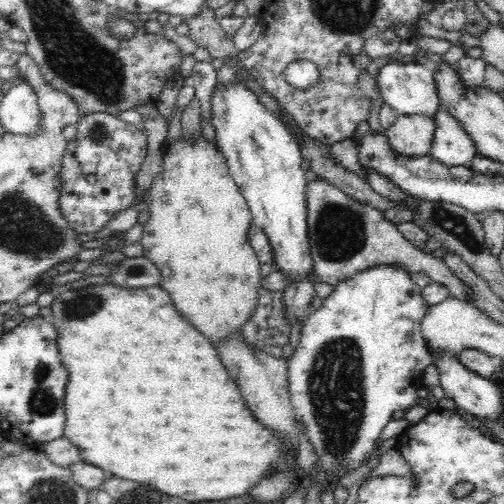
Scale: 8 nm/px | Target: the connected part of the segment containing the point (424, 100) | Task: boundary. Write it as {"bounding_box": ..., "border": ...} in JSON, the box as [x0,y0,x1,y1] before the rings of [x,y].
{"bounding_box":[377,59,440,117],"border":[[[399,59],[396,62],[384,64],[378,72],[377,81],[383,102],[390,105],[398,115],[420,114],[434,117],[439,111],[440,101],[433,72],[426,70],[420,62],[414,59]]]}

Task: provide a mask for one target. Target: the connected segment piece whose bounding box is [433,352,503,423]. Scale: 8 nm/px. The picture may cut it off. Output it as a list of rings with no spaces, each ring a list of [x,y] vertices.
[[[450,352],[436,355],[433,358],[433,365],[438,369],[439,384],[443,388],[446,399],[452,399],[457,407],[478,417],[478,419],[495,420],[503,423],[501,419],[503,397],[498,386],[489,378],[484,378],[468,369],[459,361],[459,357]]]

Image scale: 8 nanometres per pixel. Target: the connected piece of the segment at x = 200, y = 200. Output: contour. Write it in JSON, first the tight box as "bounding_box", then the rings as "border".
{"bounding_box":[136,136,261,344],"border":[[[203,136],[194,143],[180,137],[171,143],[165,140],[160,150],[163,153],[160,173],[145,193],[139,193],[138,189],[136,196],[136,202],[146,202],[150,213],[140,238],[142,256],[152,261],[162,273],[158,287],[170,293],[180,314],[186,316],[188,322],[212,344],[216,344],[232,334],[241,334],[243,324],[257,305],[261,262],[248,242],[252,215],[238,185],[230,177],[224,155],[217,145],[206,141]]]}

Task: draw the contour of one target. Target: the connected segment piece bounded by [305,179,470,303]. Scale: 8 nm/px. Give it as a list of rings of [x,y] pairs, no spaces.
[[[324,179],[307,181],[305,198],[309,249],[311,250],[313,270],[316,273],[318,282],[326,282],[326,284],[335,286],[335,284],[354,276],[361,270],[372,268],[379,264],[390,264],[402,267],[404,271],[408,271],[409,273],[423,272],[430,276],[432,281],[446,286],[450,296],[467,303],[470,300],[466,283],[452,273],[446,264],[444,264],[442,258],[426,254],[410,243],[398,230],[397,222],[392,219],[392,216],[376,208],[372,208],[368,204],[358,202],[358,200],[344,194],[342,190]]]

